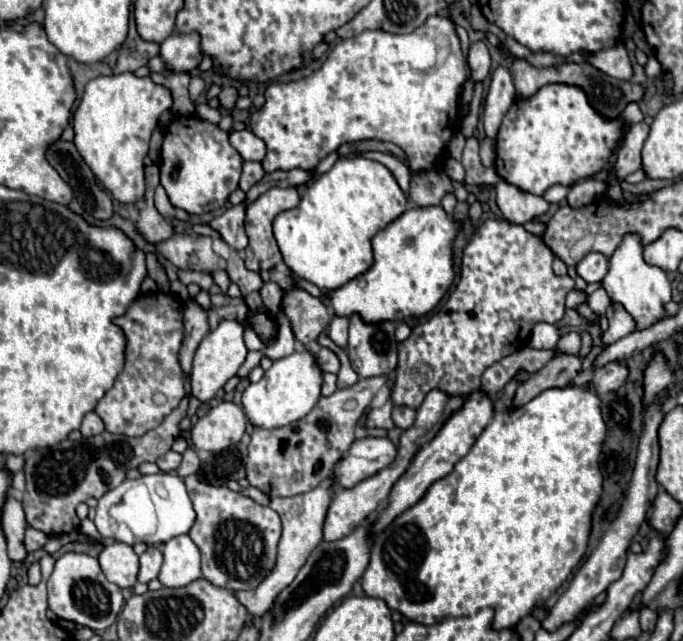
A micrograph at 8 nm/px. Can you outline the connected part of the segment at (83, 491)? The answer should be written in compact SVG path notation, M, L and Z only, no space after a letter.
M189 394L183 396L179 406L159 424L159 428L139 436L117 436L103 432L93 438L81 438L77 442L63 440L51 448L39 448L25 452L25 478L27 488L23 492L23 510L27 524L45 532L47 536L69 534L79 528L75 508L87 498L101 498L109 490L127 480L127 470L139 468L143 462L155 462L159 456L171 450L175 438L179 438L179 422L187 416Z

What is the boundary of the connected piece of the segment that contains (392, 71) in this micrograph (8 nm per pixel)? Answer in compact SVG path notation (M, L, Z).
M429 16L427 22L411 34L365 30L359 36L339 42L323 66L307 78L297 82L275 82L267 86L265 108L251 114L251 130L267 146L267 156L261 164L265 172L295 168L309 172L341 144L383 140L397 144L407 154L411 172L437 170L445 158L451 136L461 122L459 94L465 78L465 56L461 52L453 22L445 16Z

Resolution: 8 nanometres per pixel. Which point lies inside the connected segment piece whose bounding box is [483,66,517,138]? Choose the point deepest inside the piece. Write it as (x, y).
(502, 92)

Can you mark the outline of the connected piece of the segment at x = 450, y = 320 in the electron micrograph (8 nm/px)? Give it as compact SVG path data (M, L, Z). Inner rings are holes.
M485 220L463 250L457 288L449 294L437 314L417 324L411 330L411 336L399 344L397 378L391 392L393 402L419 408L429 390L441 390L449 396L465 396L481 386L481 374L491 364L527 346L527 338L537 322L557 324L565 314L565 296L573 290L575 282L569 276L553 274L553 258L555 256L551 256L551 250L539 240L539 236L525 232L523 226L513 226L505 220Z

